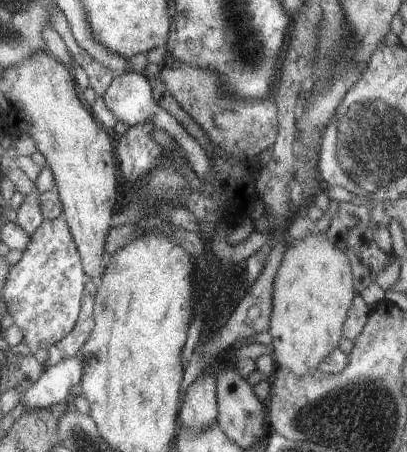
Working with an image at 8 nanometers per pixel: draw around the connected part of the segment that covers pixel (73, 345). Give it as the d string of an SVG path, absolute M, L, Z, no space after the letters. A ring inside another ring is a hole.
M88 278L81 293L80 311L77 320L74 322L72 329L60 341L47 347L48 357L43 363L45 367L52 367L64 357L72 357L80 352L80 347L84 345L86 337L90 335L90 329L94 327L92 319L92 307L94 307L94 283Z

